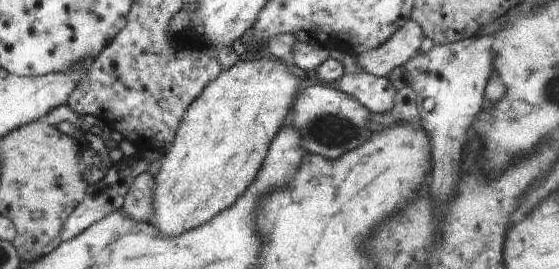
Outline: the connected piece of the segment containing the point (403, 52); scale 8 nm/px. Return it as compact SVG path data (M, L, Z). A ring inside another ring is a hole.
M408 21L396 35L381 47L357 54L357 65L363 73L387 78L389 74L419 52L424 34L417 22Z

